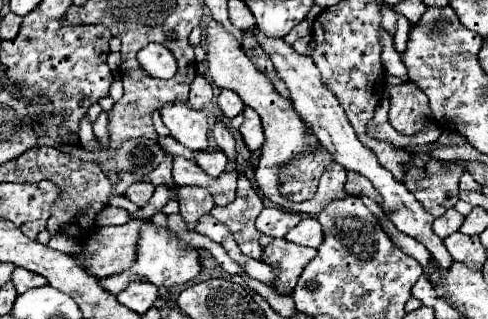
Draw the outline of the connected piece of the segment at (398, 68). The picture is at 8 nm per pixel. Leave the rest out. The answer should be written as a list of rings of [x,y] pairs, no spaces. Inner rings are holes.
[[[381,28],[381,38],[379,38],[379,42],[381,42],[381,48],[383,48],[381,58],[383,58],[385,72],[387,72],[387,74],[393,74],[393,76],[399,76],[405,84],[413,84],[413,82],[409,80],[409,76],[407,76],[407,68],[403,66],[399,54],[397,54],[397,50],[395,50],[393,36],[391,36],[387,30]]]

